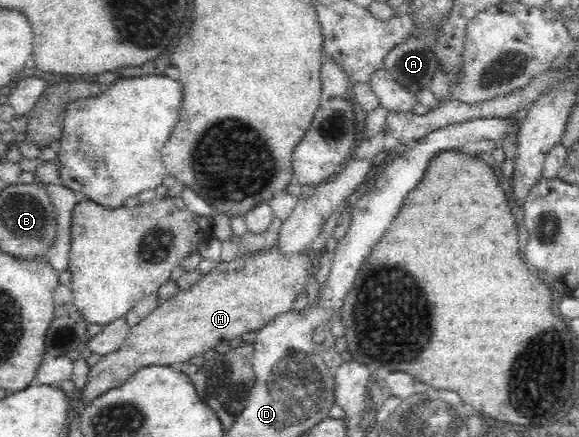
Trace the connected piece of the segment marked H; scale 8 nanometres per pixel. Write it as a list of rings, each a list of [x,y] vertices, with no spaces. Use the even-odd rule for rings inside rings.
[[[276,246],[248,255],[237,255],[229,262],[219,262],[209,273],[203,275],[196,283],[179,289],[167,301],[160,301],[152,313],[144,317],[136,326],[130,329],[129,335],[120,349],[103,355],[100,361],[91,367],[88,382],[82,388],[79,398],[73,402],[78,407],[89,404],[105,391],[122,386],[136,371],[152,365],[179,366],[190,362],[195,355],[216,349],[223,341],[230,343],[244,333],[260,330],[272,322],[278,315],[293,310],[295,297],[306,287],[308,275],[314,273],[316,260],[320,252],[309,259],[306,251],[297,256],[284,257]]]

